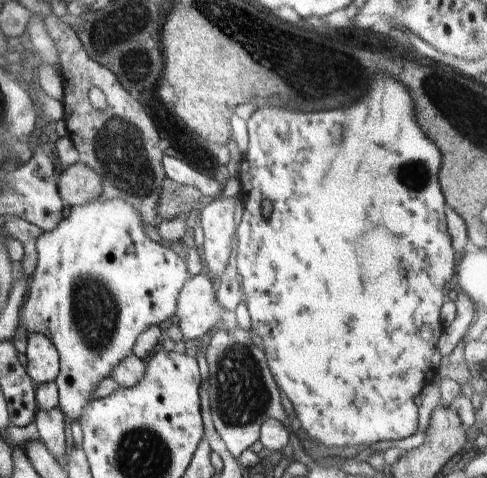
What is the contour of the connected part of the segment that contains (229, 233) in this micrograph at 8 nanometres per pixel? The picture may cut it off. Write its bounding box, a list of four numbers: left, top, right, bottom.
[199,196,236,279]

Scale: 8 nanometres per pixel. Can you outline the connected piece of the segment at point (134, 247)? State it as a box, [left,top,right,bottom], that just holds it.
[19,198,190,446]

